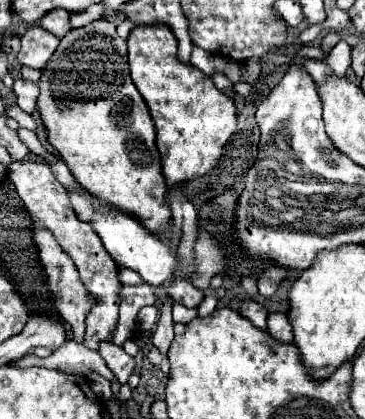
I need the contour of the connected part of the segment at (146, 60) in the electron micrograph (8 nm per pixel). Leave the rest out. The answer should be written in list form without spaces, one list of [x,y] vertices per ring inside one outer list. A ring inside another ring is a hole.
[[[134,26],[128,36],[128,64],[132,72],[132,80],[142,94],[142,98],[148,104],[150,116],[154,120],[156,128],[156,148],[162,158],[162,174],[166,178],[166,188],[176,188],[178,184],[186,184],[190,180],[196,180],[200,176],[210,174],[220,156],[224,144],[230,140],[230,136],[236,132],[236,106],[232,98],[228,98],[224,92],[220,92],[212,78],[200,72],[198,68],[190,64],[180,64],[176,58],[178,42],[170,28],[164,26]]]

